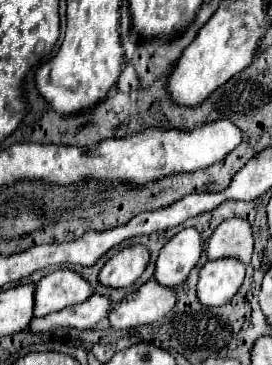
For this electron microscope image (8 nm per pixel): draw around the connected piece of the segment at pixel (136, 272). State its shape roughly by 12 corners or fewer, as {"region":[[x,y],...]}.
{"region":[[128,246],[106,260],[98,280],[128,288],[142,276],[150,252]]}

